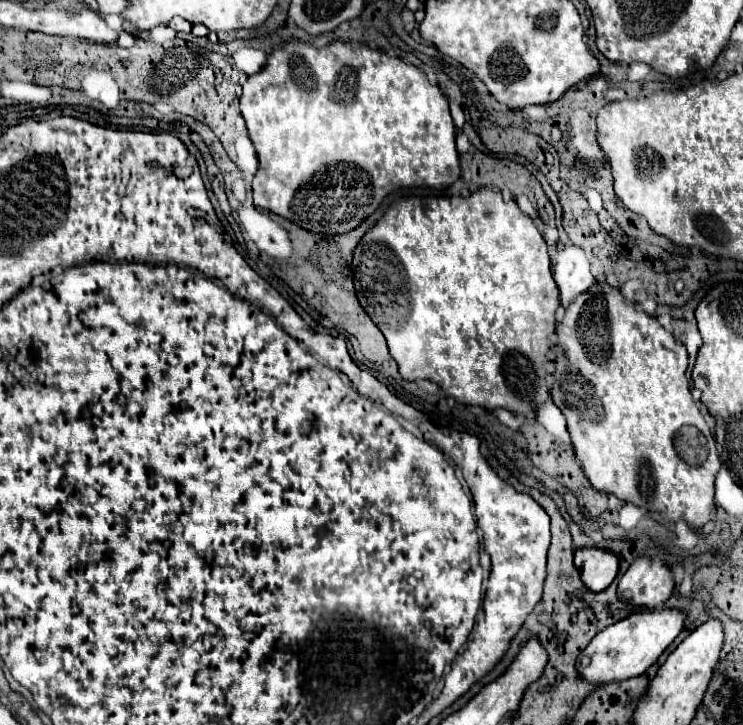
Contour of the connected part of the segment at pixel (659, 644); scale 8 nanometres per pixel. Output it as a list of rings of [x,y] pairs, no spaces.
[[[658,607],[634,613],[606,627],[590,641],[590,645],[578,655],[578,673],[590,683],[612,683],[638,677],[652,663],[656,663],[664,649],[680,635],[680,631],[684,629],[684,621],[686,613],[674,607]]]

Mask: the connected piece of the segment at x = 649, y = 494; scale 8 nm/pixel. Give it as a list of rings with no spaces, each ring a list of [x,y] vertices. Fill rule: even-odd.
[[[596,281],[586,293],[578,295],[564,309],[564,317],[556,325],[556,335],[558,351],[550,397],[568,421],[568,433],[572,437],[576,457],[582,461],[584,473],[592,487],[598,491],[616,493],[616,497],[626,503],[640,505],[648,511],[658,511],[670,521],[684,517],[694,531],[702,531],[704,525],[712,521],[714,479],[722,463],[716,451],[714,435],[692,401],[690,383],[686,377],[686,347],[676,343],[672,333],[666,331],[654,315],[638,309],[634,301],[628,301],[618,287],[612,287],[606,281]],[[686,427],[696,427],[696,431],[706,439],[708,453],[700,465],[688,463],[676,449],[680,443],[690,445],[686,435],[682,435]]]

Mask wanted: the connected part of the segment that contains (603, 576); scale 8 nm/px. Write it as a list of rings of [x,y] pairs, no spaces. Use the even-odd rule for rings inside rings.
[[[582,547],[574,553],[574,565],[578,565],[582,581],[590,591],[602,591],[616,579],[620,555],[606,549]]]

